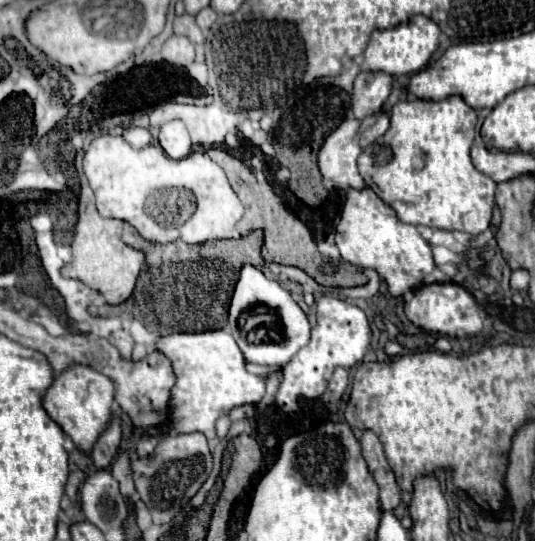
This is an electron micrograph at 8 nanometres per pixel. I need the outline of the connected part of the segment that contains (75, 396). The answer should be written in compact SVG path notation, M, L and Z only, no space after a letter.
M74 364L66 368L66 372L62 372L54 380L54 384L46 390L44 410L64 430L64 434L70 436L78 452L90 454L94 442L106 430L112 418L112 402L114 402L114 382L92 368Z

